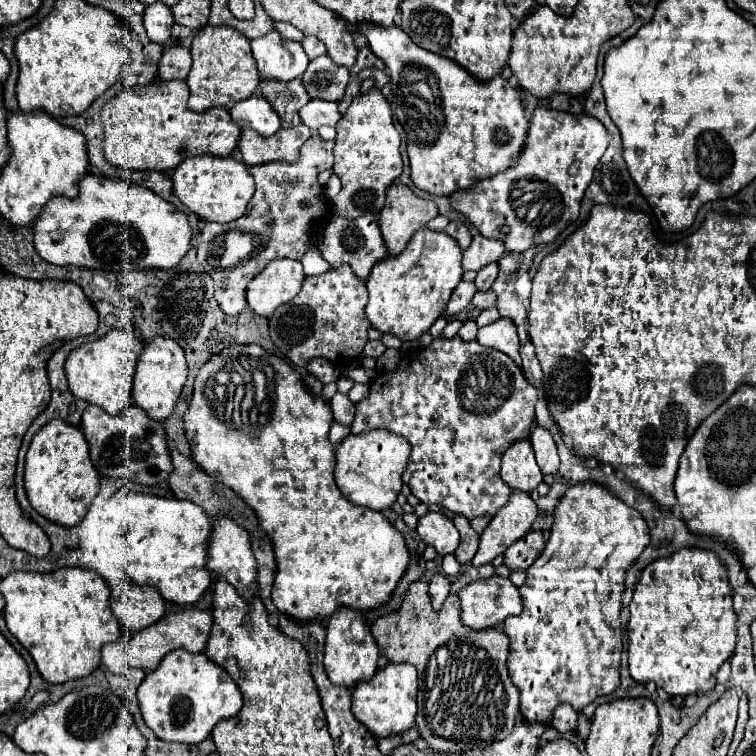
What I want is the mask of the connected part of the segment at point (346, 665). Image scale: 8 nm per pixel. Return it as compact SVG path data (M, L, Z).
M341 607L337 609L329 623L327 623L327 643L325 643L325 671L327 677L331 679L331 683L339 685L339 687L355 687L357 683L371 679L371 675L377 671L377 663L379 663L379 647L373 639L371 633L367 633L367 637L363 641L353 639L349 625L351 621L357 617L357 613L349 607Z

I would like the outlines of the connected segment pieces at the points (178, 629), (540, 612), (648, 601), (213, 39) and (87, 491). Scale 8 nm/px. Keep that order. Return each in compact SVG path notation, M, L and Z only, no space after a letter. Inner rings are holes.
M185 609L179 613L169 613L155 625L134 633L131 639L120 639L113 643L105 644L101 649L101 666L103 669L116 674L125 675L128 669L139 668L145 671L153 671L159 667L163 657L171 653L173 649L185 649L189 653L201 653L207 647L209 631L213 625L211 611L201 609Z
M579 483L569 487L561 497L555 513L551 537L539 559L527 569L527 579L519 587L523 611L503 621L505 635L511 641L507 667L513 685L521 693L521 713L529 723L547 725L553 719L553 709L569 703L581 711L601 695L609 695L619 687L619 657L621 657L621 595L625 591L625 571L639 559L649 545L645 519L619 497L597 483Z
M683 549L683 551L677 551L675 555L671 555L669 559L659 559L659 561L653 561L649 567L643 569L641 573L641 579L635 587L635 593L633 593L633 599L629 603L629 609L631 609L631 619L629 619L629 673L631 677L637 681L637 683L647 683L647 681L653 681L657 687L661 687L669 697L687 697L687 695L701 695L701 693L707 693L711 691L715 685L717 685L717 671L719 667L733 655L735 651L735 631L737 631L737 615L733 611L733 603L731 603L731 585L729 585L729 579L727 579L727 569L725 565L719 561L719 557L713 553L713 551L703 551L703 549Z
M205 25L193 37L191 45L193 67L187 77L187 85L191 89L189 109L191 111L207 111L211 107L231 107L237 101L251 97L259 85L259 73L255 67L255 59L251 55L249 39L233 27L227 25Z
M53 419L31 441L25 459L25 491L31 507L53 523L75 527L83 521L99 491L99 473L89 459L89 447L79 427Z

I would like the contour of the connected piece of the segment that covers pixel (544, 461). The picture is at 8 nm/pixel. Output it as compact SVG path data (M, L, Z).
M535 427L531 437L529 437L533 451L535 451L535 459L537 465L541 467L541 471L547 473L557 473L559 469L559 455L557 455L557 445L551 437L551 433L543 427Z

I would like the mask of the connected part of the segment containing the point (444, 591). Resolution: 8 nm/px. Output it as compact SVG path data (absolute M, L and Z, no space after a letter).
M437 573L431 579L431 583L429 583L429 597L431 597L431 603L433 603L435 609L439 609L443 605L443 601L447 599L449 587L451 587L451 581L445 575L441 575L441 573Z

